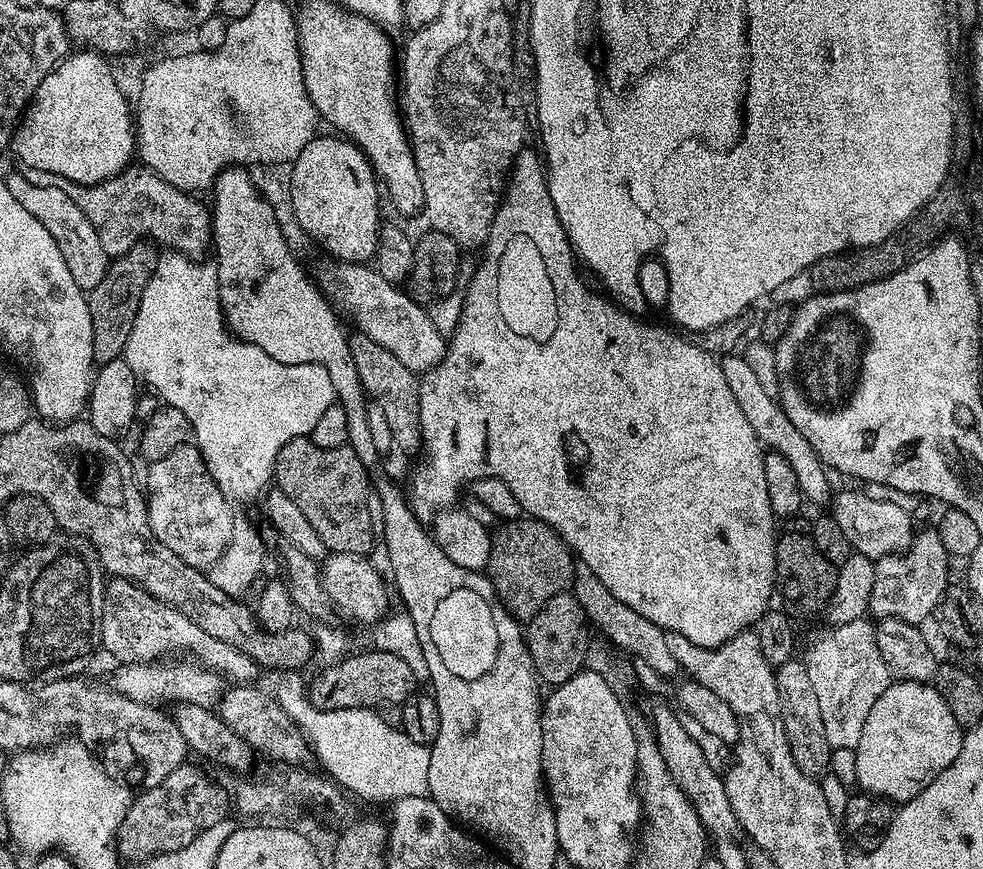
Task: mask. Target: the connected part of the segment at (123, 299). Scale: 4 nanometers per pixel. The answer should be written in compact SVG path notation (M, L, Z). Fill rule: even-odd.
M152 242L135 244L126 254L115 257L109 263L106 274L98 286L87 293L90 306L90 322L94 330L94 358L97 365L103 365L112 359L124 355L126 338L130 338L130 329L134 326L134 314L138 314L138 302L142 298L142 290L146 290L146 282L158 266L160 252Z

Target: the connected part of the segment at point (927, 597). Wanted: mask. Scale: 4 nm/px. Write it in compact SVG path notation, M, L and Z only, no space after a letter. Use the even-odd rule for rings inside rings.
M935 527L928 528L925 532L917 531L907 552L884 556L875 561L874 590L870 590L869 613L877 621L898 618L902 622L923 625L923 620L935 613L940 599L950 587L948 561L950 555Z

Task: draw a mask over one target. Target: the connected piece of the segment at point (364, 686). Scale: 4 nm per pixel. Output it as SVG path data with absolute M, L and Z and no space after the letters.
M371 650L372 652L360 652L349 654L343 660L324 666L324 669L312 680L312 685L307 685L306 691L308 699L312 701L315 708L322 710L350 710L351 708L371 708L379 709L379 704L393 704L399 706L404 703L407 696L413 695L416 688L416 672L412 669L412 664L398 652L381 652Z

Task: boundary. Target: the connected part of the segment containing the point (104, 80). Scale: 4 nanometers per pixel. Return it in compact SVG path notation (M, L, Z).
M76 50L52 68L46 78L42 78L18 121L11 142L11 147L16 148L16 156L24 163L25 169L37 168L43 172L52 172L61 181L87 186L117 176L133 163L137 151L134 108L129 97L128 100L124 97L107 63L111 64L99 52Z

